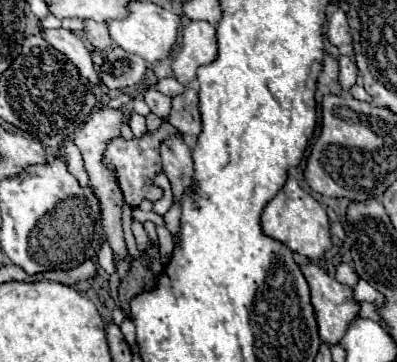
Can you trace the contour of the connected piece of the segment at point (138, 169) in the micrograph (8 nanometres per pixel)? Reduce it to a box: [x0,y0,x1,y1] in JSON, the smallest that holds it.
[104,122,182,208]

